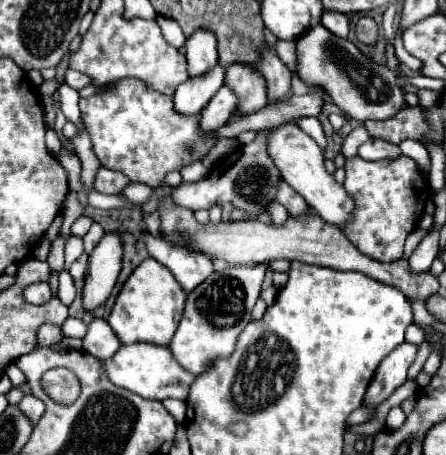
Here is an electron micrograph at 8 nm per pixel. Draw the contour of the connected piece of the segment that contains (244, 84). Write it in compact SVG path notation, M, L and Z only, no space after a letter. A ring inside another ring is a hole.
M231 64L225 70L225 84L235 92L235 96L239 96L235 114L247 116L267 104L265 80L259 72L255 72L255 68L247 68L243 64Z

